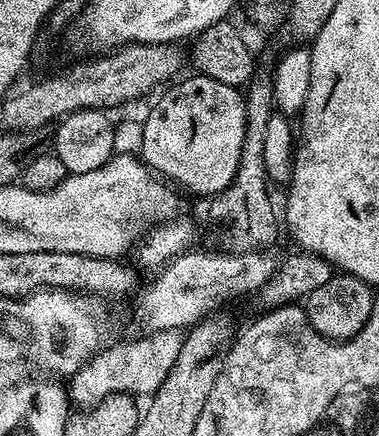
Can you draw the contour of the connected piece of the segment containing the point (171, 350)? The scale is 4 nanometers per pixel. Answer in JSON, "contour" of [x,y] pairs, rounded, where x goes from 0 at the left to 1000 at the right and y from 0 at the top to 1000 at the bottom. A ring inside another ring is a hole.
{"contour":[[[472,757],[380,764],[343,787],[277,794],[245,812],[227,835],[185,862],[185,915],[211,938],[253,933],[285,906],[346,906],[398,911],[438,872],[470,819],[480,768]]]}

